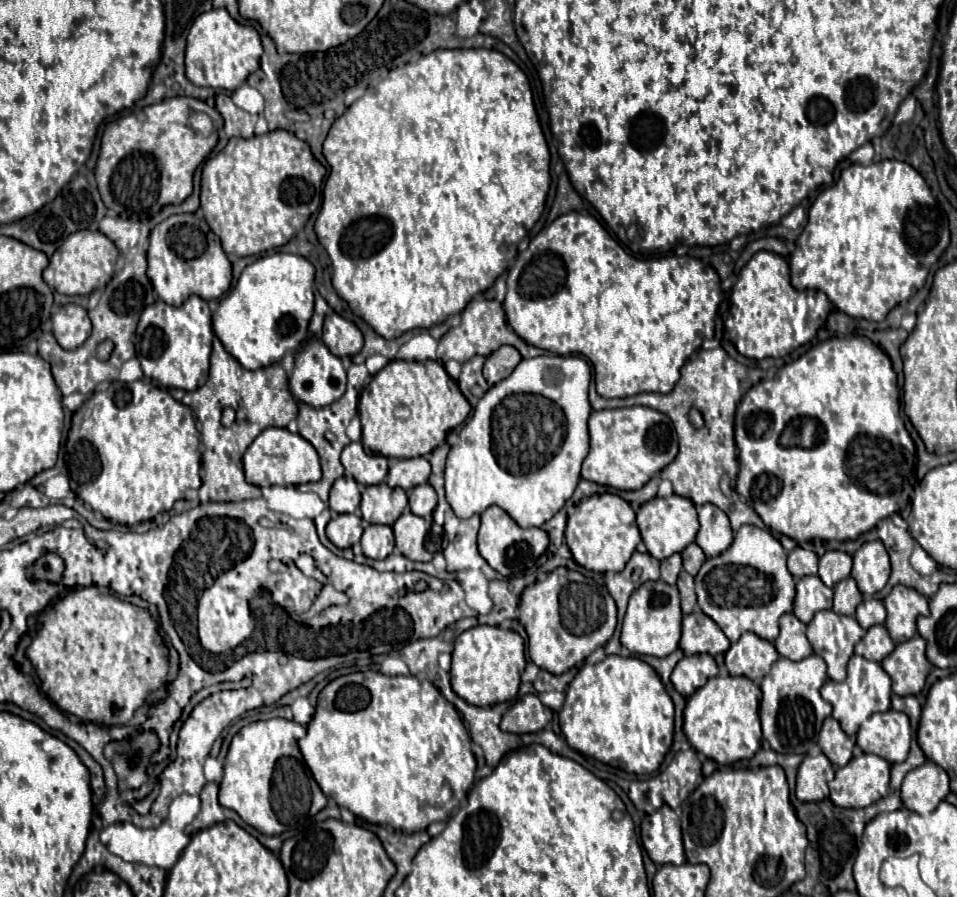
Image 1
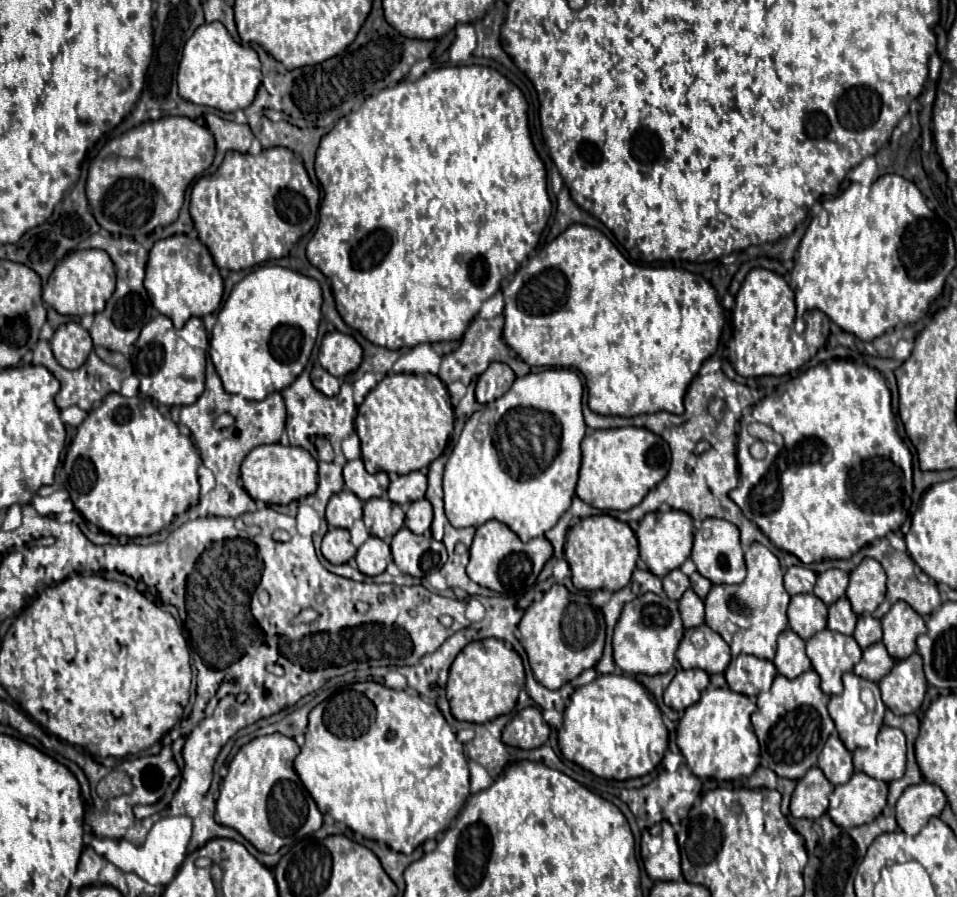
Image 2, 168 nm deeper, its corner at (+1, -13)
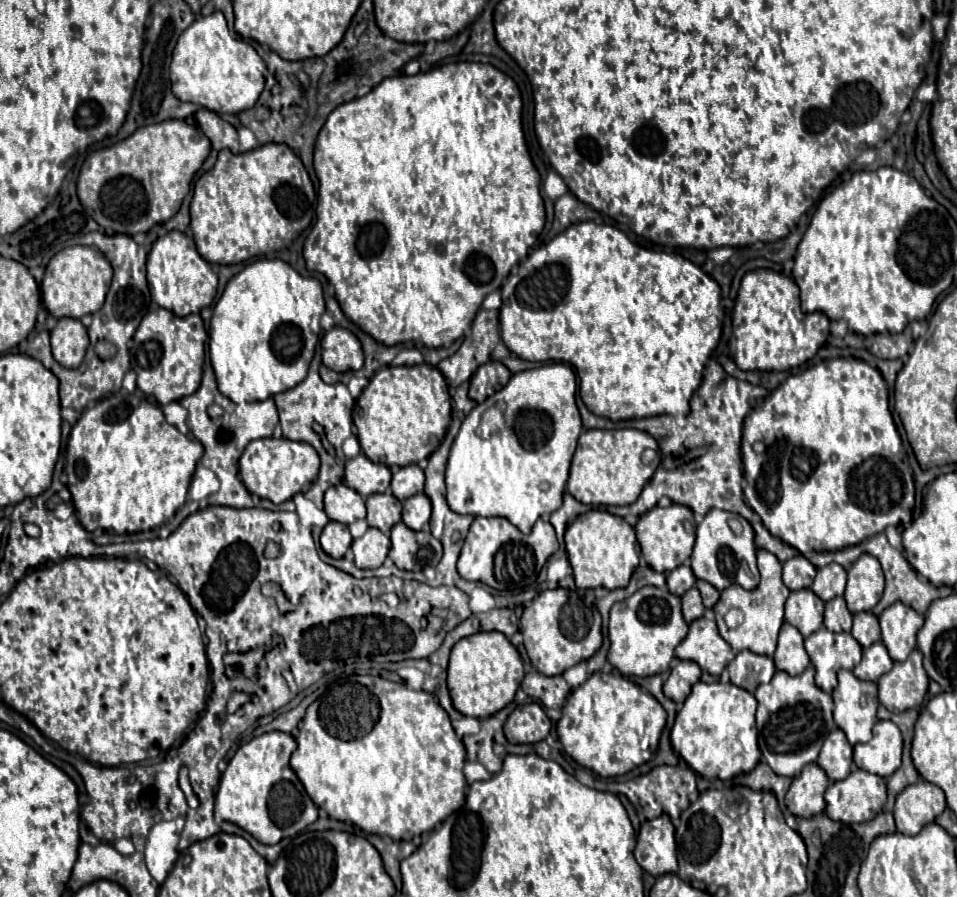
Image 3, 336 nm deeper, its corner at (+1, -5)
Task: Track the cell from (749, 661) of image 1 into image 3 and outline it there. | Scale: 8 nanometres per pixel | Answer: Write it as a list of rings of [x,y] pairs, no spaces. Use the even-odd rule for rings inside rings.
[[[740,651],[728,665],[730,681],[750,693],[756,691],[760,683],[768,683],[776,673],[772,657],[756,655],[752,651]]]

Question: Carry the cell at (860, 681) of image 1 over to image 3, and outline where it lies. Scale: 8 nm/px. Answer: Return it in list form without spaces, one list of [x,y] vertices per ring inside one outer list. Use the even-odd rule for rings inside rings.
[[[852,671],[838,673],[838,687],[832,691],[834,723],[846,733],[850,745],[868,743],[876,719],[878,695],[876,683],[866,683],[854,677]]]

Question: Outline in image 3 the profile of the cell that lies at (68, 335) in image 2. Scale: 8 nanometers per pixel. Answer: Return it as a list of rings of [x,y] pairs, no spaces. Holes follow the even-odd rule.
[[[68,317],[60,319],[52,329],[50,339],[52,339],[52,355],[60,365],[76,369],[82,363],[88,347],[88,333],[78,319]]]

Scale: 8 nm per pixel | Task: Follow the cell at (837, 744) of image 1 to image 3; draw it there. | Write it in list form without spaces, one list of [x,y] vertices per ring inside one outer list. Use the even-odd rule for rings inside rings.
[[[834,729],[826,737],[816,763],[826,771],[832,783],[848,777],[848,773],[852,771],[852,745],[840,729]]]

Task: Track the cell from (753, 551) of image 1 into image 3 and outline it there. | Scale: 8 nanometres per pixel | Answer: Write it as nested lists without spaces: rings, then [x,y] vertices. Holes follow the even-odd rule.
[[[760,549],[760,551],[758,551],[758,567],[760,567],[760,575],[762,575],[758,589],[746,591],[746,589],[738,587],[738,585],[730,585],[728,589],[724,589],[724,591],[720,593],[720,601],[718,601],[718,605],[714,607],[714,617],[716,617],[716,623],[718,623],[720,635],[730,643],[730,647],[732,647],[734,651],[748,649],[748,651],[752,651],[752,653],[770,657],[770,655],[774,655],[774,649],[776,649],[778,631],[780,631],[780,625],[782,625],[782,621],[784,621],[784,603],[786,603],[790,591],[788,591],[788,587],[782,583],[782,577],[780,577],[782,565],[780,565],[780,561],[778,561],[772,553]],[[732,607],[736,607],[736,609],[740,609],[740,611],[744,613],[744,621],[742,621],[738,627],[734,627],[734,629],[726,627],[726,623],[724,623],[724,615],[726,615]]]

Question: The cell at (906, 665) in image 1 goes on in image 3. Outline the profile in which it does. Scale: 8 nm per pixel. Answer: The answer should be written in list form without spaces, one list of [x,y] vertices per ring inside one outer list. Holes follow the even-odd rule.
[[[914,649],[906,661],[894,663],[892,671],[878,679],[880,703],[892,713],[918,709],[926,697],[928,683],[930,679],[922,667],[922,653]]]

